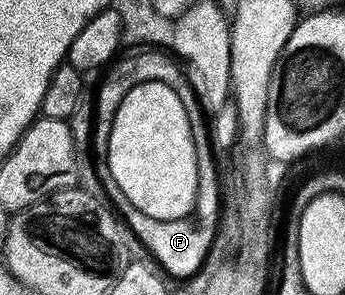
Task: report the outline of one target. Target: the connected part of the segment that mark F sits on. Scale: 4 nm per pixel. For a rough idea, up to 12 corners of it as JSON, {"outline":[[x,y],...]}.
{"outline":[[216,157],[197,164],[186,218],[139,212],[101,166],[104,197],[166,275],[206,265],[218,230]]}

